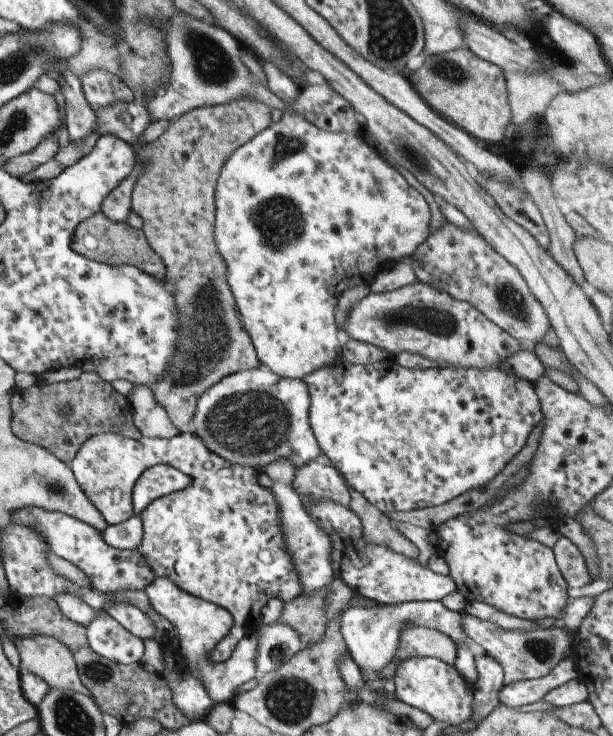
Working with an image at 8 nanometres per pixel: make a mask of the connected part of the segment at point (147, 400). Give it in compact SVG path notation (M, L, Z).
M134 383L132 385L135 390L127 400L132 416L132 426L140 432L141 436L167 440L178 435L179 430L172 425L164 408L155 402L151 388Z

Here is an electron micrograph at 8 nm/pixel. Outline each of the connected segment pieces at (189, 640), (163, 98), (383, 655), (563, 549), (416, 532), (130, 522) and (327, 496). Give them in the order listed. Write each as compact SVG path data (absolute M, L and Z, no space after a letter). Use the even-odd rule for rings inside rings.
M168 576L155 577L151 584L142 591L147 595L152 609L171 623L174 631L172 642L190 672L200 682L206 695L215 703L225 701L231 704L236 695L234 694L235 688L243 682L251 680L257 674L257 630L240 638L226 661L216 663L209 658L209 655L231 628L232 616L228 610L189 594L177 586Z
M177 9L168 19L155 19L148 25L154 26L163 35L171 66L163 92L152 98L145 107L152 122L176 119L201 107L224 105L241 99L257 101L283 111L282 100L265 86L259 85L239 59L239 42L219 25L193 18Z
M405 601L380 607L351 607L345 608L341 614L340 633L343 637L348 654L354 660L362 676L364 685L385 698L397 699L395 694L387 694L383 690L383 682L380 679L382 668L394 659L399 637L406 625L411 627L425 627L442 632L456 645L453 666L459 675L465 678L468 684L473 685L477 679L474 663L474 655L469 650L467 635L462 629L462 616L460 611L452 611L445 608L441 601Z
M561 537L550 549L567 588L581 588L590 582L586 562L579 549L570 540Z
M391 515L389 521L397 531L415 545L418 551L416 562L419 566L425 567L430 556L438 551L440 540L437 533L433 529L425 530L409 522L397 522L391 518Z
M137 515L102 530L103 540L114 549L137 549L142 539L142 524Z
M311 459L296 468L290 480L292 491L301 501L331 501L348 508L350 494L341 474L325 462Z

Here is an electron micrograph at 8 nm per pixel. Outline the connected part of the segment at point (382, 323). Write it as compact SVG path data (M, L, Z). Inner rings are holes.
M413 281L411 284L406 284L405 286L387 291L382 293L369 293L363 297L355 306L348 311L346 319L343 326L345 332L345 338L353 338L355 340L361 341L367 346L373 346L377 350L384 351L389 354L389 356L398 355L399 353L407 351L410 355L419 355L424 359L429 359L430 361L435 361L440 363L441 366L445 367L459 367L464 369L479 369L479 370L489 370L489 369L499 369L512 354L518 353L519 351L525 350L527 346L524 342L519 342L516 338L513 338L510 334L507 334L504 330L501 330L496 324L493 324L490 320L487 320L486 316L483 316L474 306L471 306L468 302L460 301L449 296L445 291L437 290L433 285L421 282Z

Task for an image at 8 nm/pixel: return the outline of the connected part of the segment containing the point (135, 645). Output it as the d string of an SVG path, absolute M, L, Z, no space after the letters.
M103 609L93 611L85 630L88 645L111 662L130 665L139 663L139 658L143 656L141 639L126 631Z

